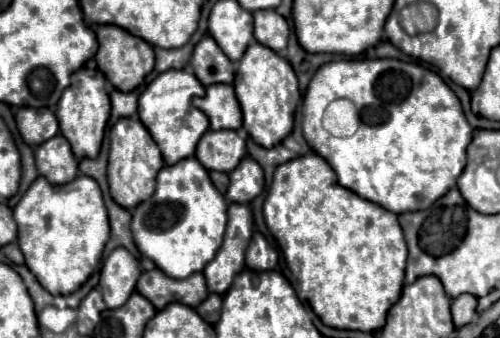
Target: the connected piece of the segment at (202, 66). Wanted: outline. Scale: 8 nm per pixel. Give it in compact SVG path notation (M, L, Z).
M209 35L197 43L191 57L191 67L205 87L213 83L233 83L235 77L233 61L217 47L215 39Z

